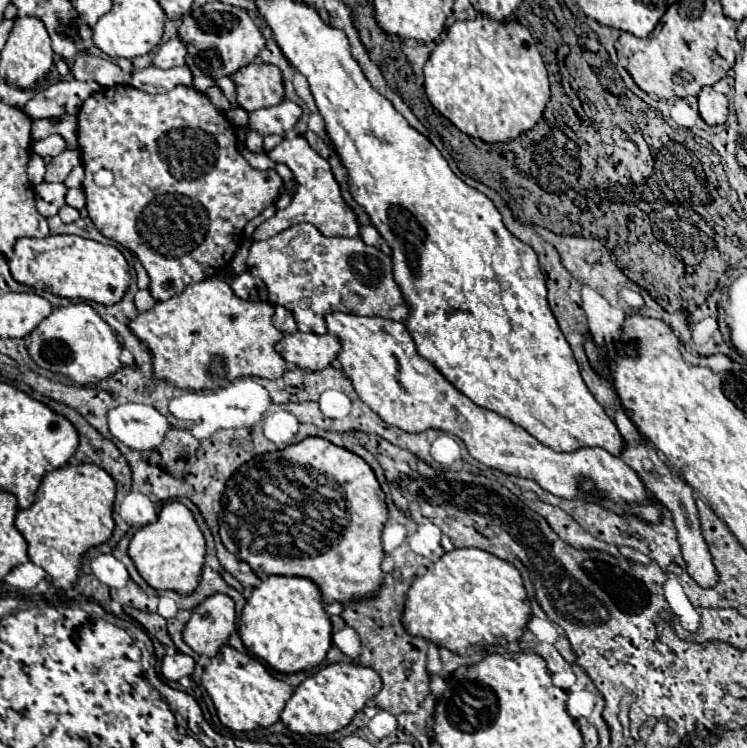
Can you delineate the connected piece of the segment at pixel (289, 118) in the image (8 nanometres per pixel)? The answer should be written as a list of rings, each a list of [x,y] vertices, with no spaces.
[[[284,99],[274,107],[266,107],[250,113],[248,125],[260,135],[270,135],[270,133],[286,135],[300,119],[300,115],[302,115],[302,109],[294,101]]]

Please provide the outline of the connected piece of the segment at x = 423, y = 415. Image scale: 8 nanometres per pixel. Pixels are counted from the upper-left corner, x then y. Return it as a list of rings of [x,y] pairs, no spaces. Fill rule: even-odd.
[[[330,313],[326,315],[326,325],[332,335],[336,335],[342,343],[342,351],[338,353],[338,361],[344,367],[344,373],[352,381],[352,387],[356,389],[358,397],[374,411],[378,417],[406,433],[422,433],[426,429],[438,429],[450,435],[458,435],[464,445],[468,447],[468,453],[480,461],[486,467],[498,469],[506,475],[518,475],[526,479],[534,479],[542,489],[550,491],[552,495],[560,499],[578,499],[586,503],[598,503],[598,501],[616,501],[616,503],[638,503],[646,505],[650,501],[656,501],[652,495],[648,495],[644,481],[636,475],[634,469],[630,469],[620,457],[608,453],[600,447],[580,447],[574,453],[556,453],[550,447],[536,441],[528,431],[514,425],[510,419],[488,411],[476,403],[472,403],[464,393],[454,389],[438,369],[430,361],[418,355],[416,343],[406,329],[404,323],[396,323],[384,317],[362,317],[362,315],[348,315],[348,313]],[[582,479],[592,481],[594,491],[584,493],[582,491]]]

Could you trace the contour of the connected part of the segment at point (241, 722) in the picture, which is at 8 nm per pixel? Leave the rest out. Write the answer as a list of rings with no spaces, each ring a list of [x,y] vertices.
[[[224,645],[218,655],[210,659],[210,665],[202,675],[202,685],[214,701],[220,723],[234,731],[252,731],[274,725],[294,691],[288,683],[272,677],[258,659],[248,653],[238,653],[230,645]]]

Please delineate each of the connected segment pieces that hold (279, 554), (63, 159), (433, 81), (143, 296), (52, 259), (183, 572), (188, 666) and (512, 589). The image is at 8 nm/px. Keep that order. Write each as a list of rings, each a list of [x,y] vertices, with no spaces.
[[[306,437],[280,451],[258,455],[236,469],[222,495],[222,509],[218,513],[220,539],[224,547],[248,563],[254,573],[306,577],[320,587],[324,603],[348,603],[350,599],[376,595],[382,587],[382,559],[386,553],[380,535],[388,519],[384,499],[384,491],[374,471],[362,457],[328,439]]]
[[[66,149],[64,153],[60,153],[58,157],[54,157],[50,161],[50,165],[46,169],[46,175],[44,175],[44,181],[48,181],[48,183],[62,183],[76,165],[80,165],[78,151],[76,149],[74,151]]]
[[[486,15],[472,21],[456,21],[448,29],[446,39],[432,51],[424,65],[424,89],[436,111],[450,119],[462,133],[482,139],[484,143],[516,141],[522,133],[530,131],[538,123],[544,107],[550,101],[546,67],[530,31],[518,21],[500,23]]]
[[[140,289],[140,291],[136,293],[136,297],[134,297],[134,305],[136,305],[136,309],[138,309],[140,313],[148,311],[154,303],[156,303],[156,301],[152,299],[152,295],[150,295],[148,289]]]
[[[48,235],[42,239],[22,237],[14,245],[14,257],[10,259],[12,277],[36,290],[44,290],[58,297],[94,301],[102,305],[118,303],[128,285],[130,273],[124,255],[112,247],[78,235]]]
[[[172,501],[162,507],[158,521],[140,527],[134,533],[128,553],[138,573],[152,589],[156,591],[170,589],[180,595],[190,595],[196,591],[200,581],[206,545],[204,545],[204,535],[198,529],[198,523],[190,513],[190,509],[178,501]]]
[[[178,651],[176,655],[166,655],[166,657],[162,659],[160,671],[162,671],[162,677],[164,677],[164,679],[168,679],[168,681],[178,681],[178,679],[182,679],[182,677],[186,677],[186,675],[192,675],[192,671],[194,671],[194,661],[192,661],[190,655]]]
[[[454,549],[444,553],[434,565],[428,567],[426,575],[416,577],[406,597],[406,609],[402,623],[410,635],[432,641],[458,655],[474,655],[488,645],[506,645],[522,637],[530,619],[530,601],[518,569],[480,549]]]

